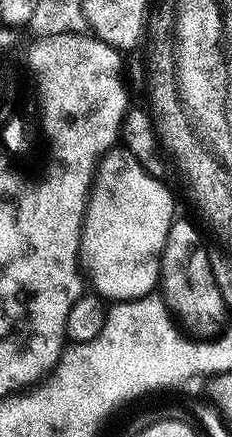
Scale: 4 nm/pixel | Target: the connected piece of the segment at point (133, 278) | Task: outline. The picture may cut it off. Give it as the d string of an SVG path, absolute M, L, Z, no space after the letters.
M122 146L106 152L95 168L95 178L87 193L87 209L83 212L83 229L79 238L79 263L81 272L104 301L142 300L156 291L159 283L159 259L169 238L169 226L177 219L175 200L164 181L150 176L133 154Z

